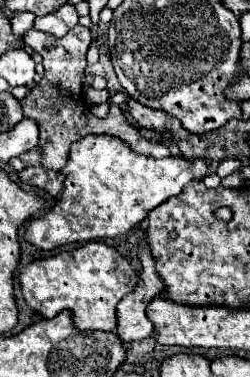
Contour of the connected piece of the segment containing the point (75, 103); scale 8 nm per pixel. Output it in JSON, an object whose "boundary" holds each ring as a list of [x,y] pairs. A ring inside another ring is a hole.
{"boundary":[[[77,24],[75,28],[69,30],[63,38],[53,38],[53,34],[37,32],[35,28],[29,28],[23,34],[23,42],[43,56],[43,66],[45,66],[45,78],[41,80],[41,84],[35,86],[31,90],[31,94],[21,100],[25,116],[39,122],[39,148],[43,150],[43,168],[63,170],[63,166],[69,158],[71,144],[85,138],[87,134],[111,134],[115,138],[121,138],[133,150],[137,150],[139,154],[145,154],[145,156],[153,156],[153,158],[169,156],[167,142],[161,140],[155,144],[155,142],[147,140],[145,136],[141,136],[139,128],[133,122],[129,122],[117,106],[115,106],[115,110],[109,110],[107,118],[89,116],[89,108],[81,96],[81,72],[87,66],[85,56],[87,56],[87,48],[89,48],[91,40],[93,38],[91,38],[89,28],[83,28],[81,24]]]}

